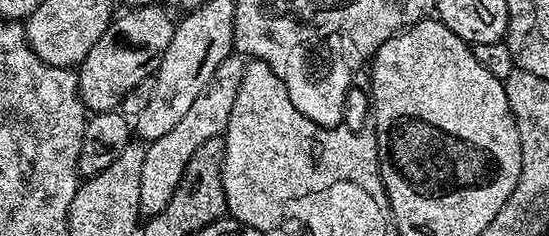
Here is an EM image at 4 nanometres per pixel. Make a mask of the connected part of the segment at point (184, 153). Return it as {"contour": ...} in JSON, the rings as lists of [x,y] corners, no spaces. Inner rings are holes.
{"contour":[[[238,54],[224,58],[224,62],[216,66],[216,74],[212,74],[208,86],[204,86],[204,90],[200,90],[196,97],[196,102],[192,102],[188,114],[184,114],[184,118],[180,118],[180,122],[176,122],[168,134],[146,144],[144,166],[140,173],[140,210],[143,217],[160,214],[160,210],[168,206],[176,186],[180,186],[192,154],[196,154],[196,150],[200,150],[208,138],[216,138],[225,133],[228,118],[232,118],[232,106],[236,106],[236,94],[240,94],[240,82],[244,82],[246,65],[247,61]]]}

